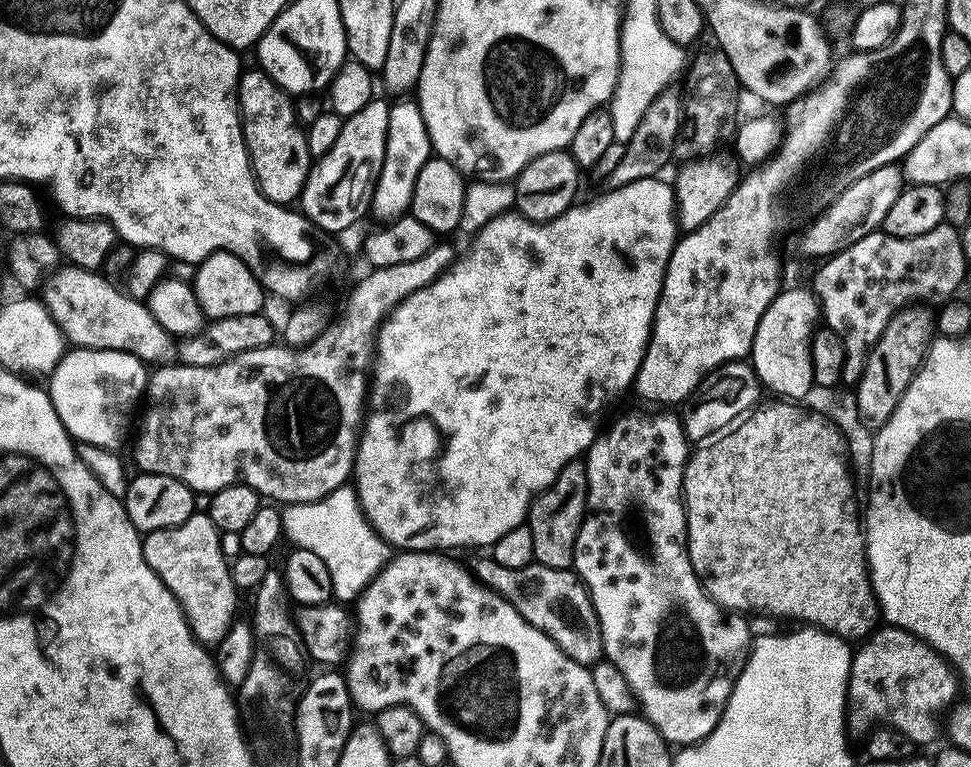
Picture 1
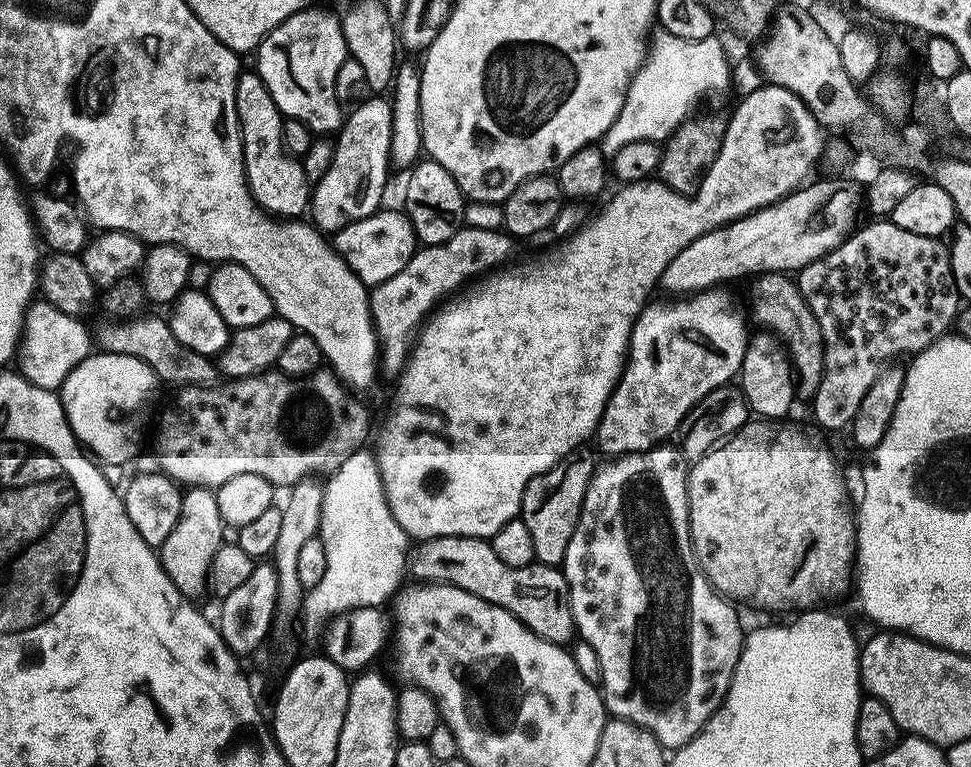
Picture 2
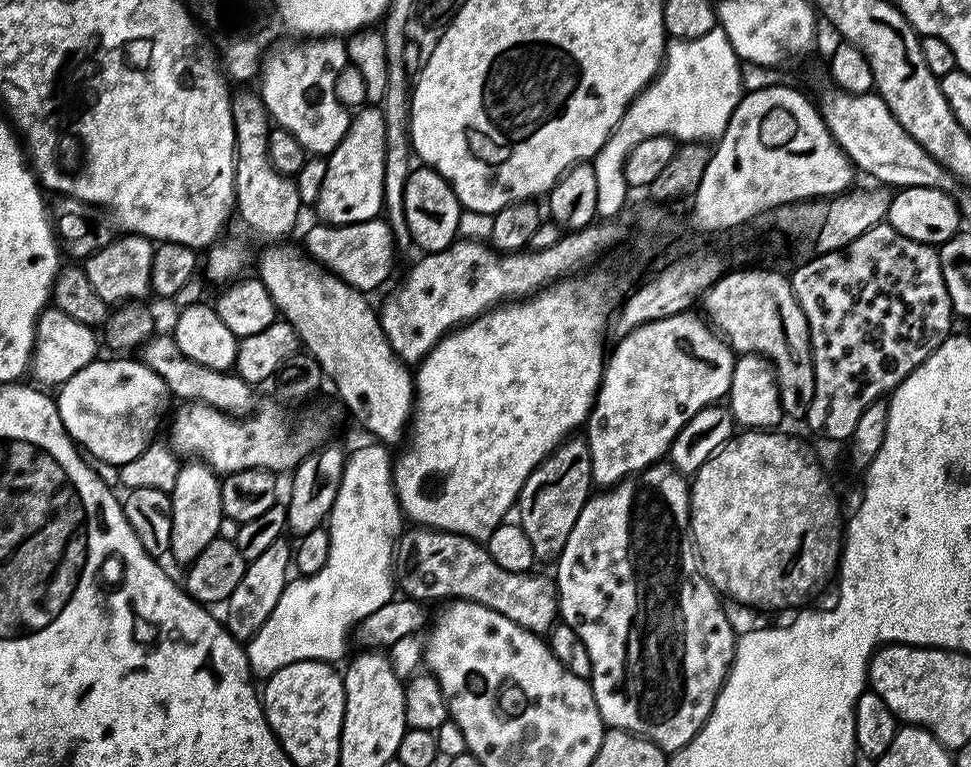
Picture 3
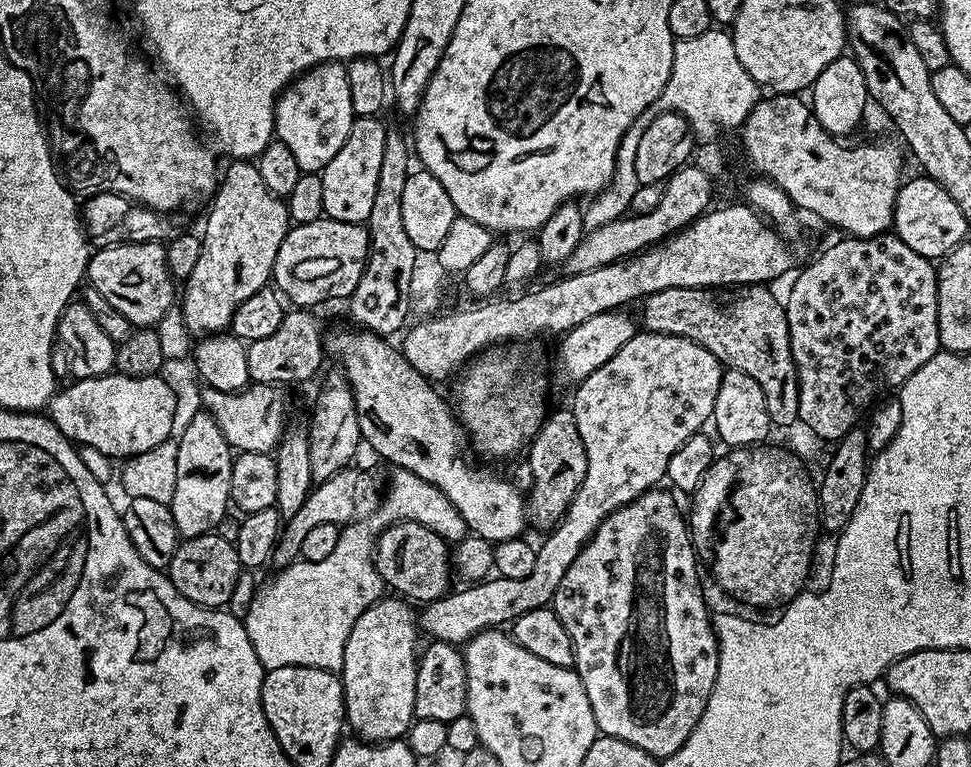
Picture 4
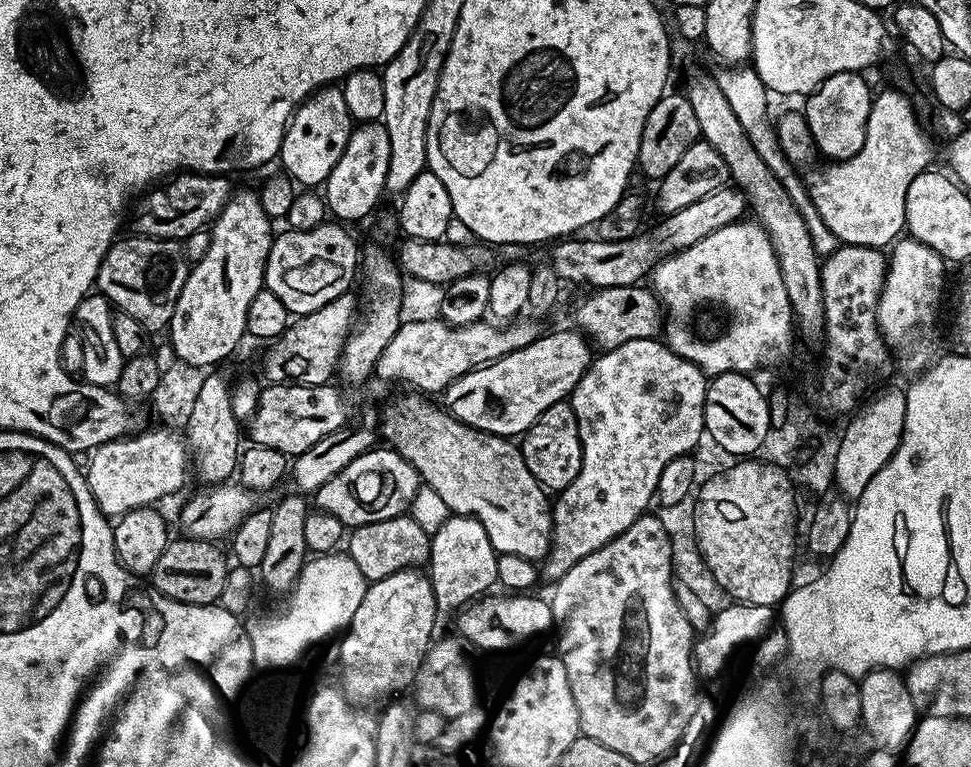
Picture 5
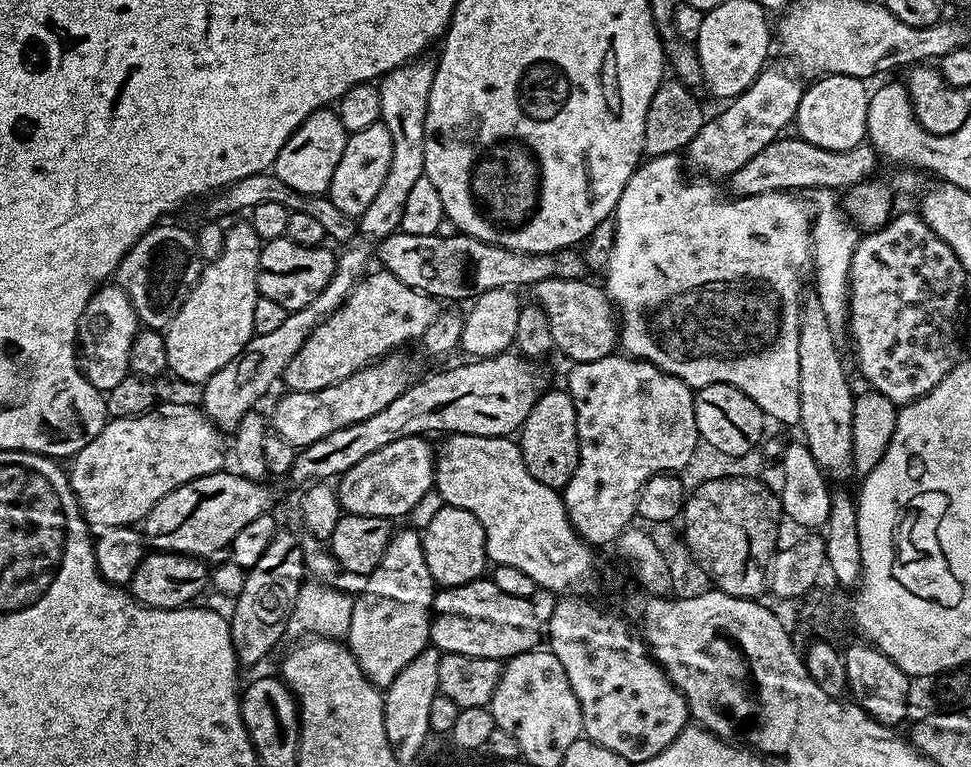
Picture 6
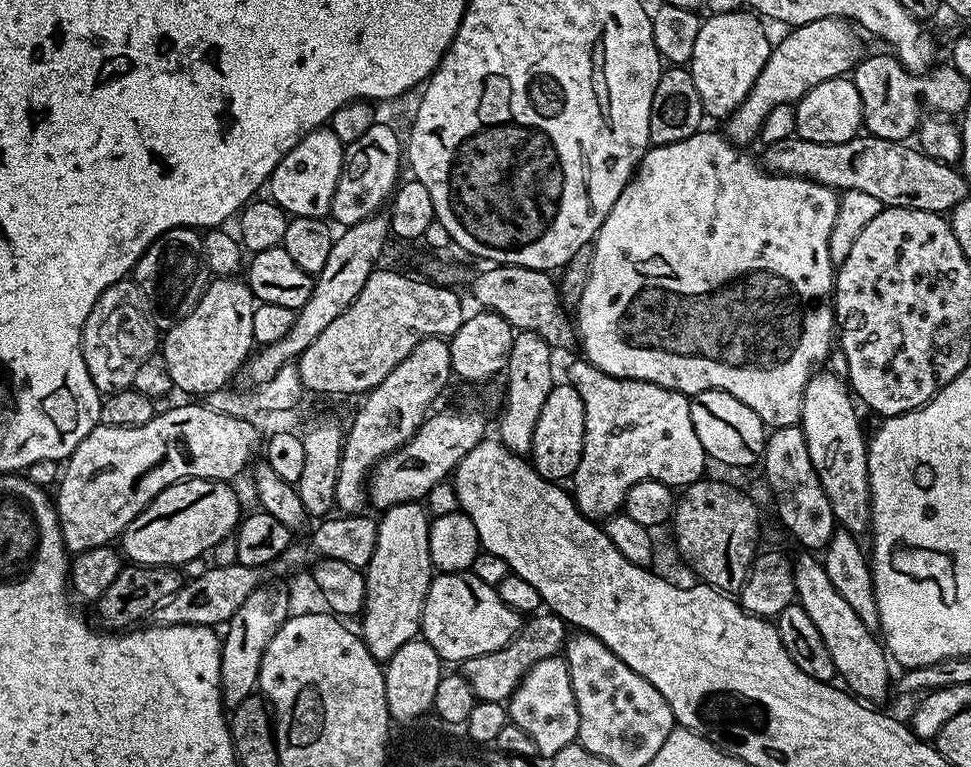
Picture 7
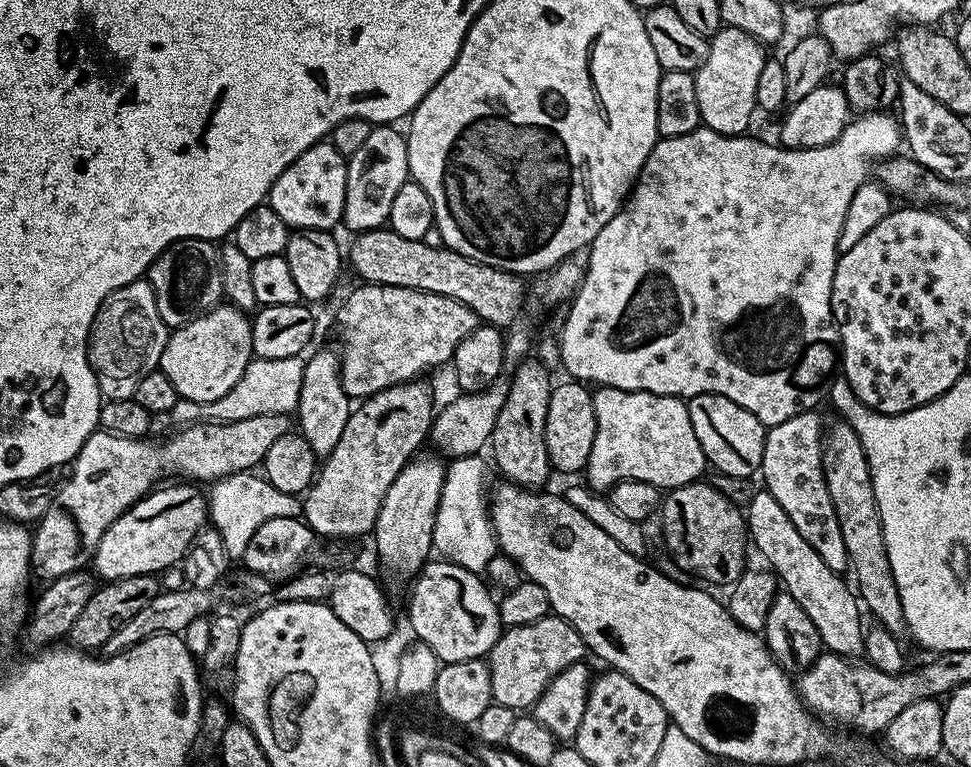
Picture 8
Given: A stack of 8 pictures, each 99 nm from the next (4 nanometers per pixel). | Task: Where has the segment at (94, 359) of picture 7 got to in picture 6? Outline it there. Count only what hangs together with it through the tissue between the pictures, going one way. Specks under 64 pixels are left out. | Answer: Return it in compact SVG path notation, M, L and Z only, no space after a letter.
M108 282L97 288L96 293L86 302L78 329L78 352L82 357L82 371L101 394L106 394L122 378L130 375L130 346L138 331L136 311L130 298L115 283Z

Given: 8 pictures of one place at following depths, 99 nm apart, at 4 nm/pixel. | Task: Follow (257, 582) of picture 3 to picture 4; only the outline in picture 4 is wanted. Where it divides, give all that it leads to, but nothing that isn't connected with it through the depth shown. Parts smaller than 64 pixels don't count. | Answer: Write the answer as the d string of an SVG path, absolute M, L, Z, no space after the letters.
M356 466L342 469L330 479L313 487L296 515L283 523L280 537L276 541L269 560L271 567L274 566L273 569L276 570L291 567L299 559L302 541L312 527L325 522L343 526L361 517L363 513L372 515L379 504L383 490L384 480L382 476L381 478L375 477L370 471L356 468Z

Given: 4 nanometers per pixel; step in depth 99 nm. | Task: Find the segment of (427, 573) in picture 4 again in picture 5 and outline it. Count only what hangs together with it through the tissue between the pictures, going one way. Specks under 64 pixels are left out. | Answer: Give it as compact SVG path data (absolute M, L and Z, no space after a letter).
M403 514L353 527L346 536L346 554L352 559L354 566L358 566L361 577L371 582L401 572L403 568L416 570L427 565L431 554L431 540L430 533L422 530L422 526L418 526L411 515Z

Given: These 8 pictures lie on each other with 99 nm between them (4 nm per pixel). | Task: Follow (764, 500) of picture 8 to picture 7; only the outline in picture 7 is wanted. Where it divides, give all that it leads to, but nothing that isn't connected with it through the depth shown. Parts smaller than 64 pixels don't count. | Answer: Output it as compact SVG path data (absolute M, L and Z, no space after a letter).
M800 554L804 556L795 557L792 573L794 574L794 582L796 586L796 600L806 610L806 614L810 614L810 622L814 622L814 626L818 626L818 630L822 634L822 642L826 642L826 650L830 650L830 658L834 658L834 666L836 667L836 675L846 685L847 691L853 696L864 702L876 702L872 700L884 700L888 696L888 683L891 682L892 676L888 673L888 664L890 665L890 657L877 635L866 628L862 624L858 615L854 614L854 609L834 590L833 583L826 576L826 570L823 563L819 559L816 560L815 555Z

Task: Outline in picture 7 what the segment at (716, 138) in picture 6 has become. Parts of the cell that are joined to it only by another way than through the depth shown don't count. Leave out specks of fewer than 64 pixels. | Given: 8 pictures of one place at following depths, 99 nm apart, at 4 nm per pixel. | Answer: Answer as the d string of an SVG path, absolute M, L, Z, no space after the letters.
M838 16L798 24L789 32L792 32L789 36L775 41L766 66L762 66L762 74L758 74L750 94L740 103L738 110L727 117L726 135L737 146L748 146L744 144L750 143L759 134L760 127L775 108L783 104L795 105L814 86L851 73L866 55L864 44L860 41L861 33L849 21Z

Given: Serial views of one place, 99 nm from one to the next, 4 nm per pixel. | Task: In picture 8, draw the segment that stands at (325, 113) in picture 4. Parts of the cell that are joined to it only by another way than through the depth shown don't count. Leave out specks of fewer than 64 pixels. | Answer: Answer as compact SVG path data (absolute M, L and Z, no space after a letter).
M321 142L310 146L306 154L294 158L282 174L278 174L278 182L268 191L267 205L288 224L289 229L299 230L313 228L314 230L332 230L344 218L344 203L346 202L346 174L348 161L338 154L330 142Z

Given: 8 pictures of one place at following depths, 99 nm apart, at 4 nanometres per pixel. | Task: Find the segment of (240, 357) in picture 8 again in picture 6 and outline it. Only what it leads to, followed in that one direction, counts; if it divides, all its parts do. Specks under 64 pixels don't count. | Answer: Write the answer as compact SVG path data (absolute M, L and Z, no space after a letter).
M251 222L236 224L229 227L224 234L222 254L218 258L207 261L201 272L198 282L192 287L191 294L182 302L182 310L163 329L166 342L166 358L168 359L168 372L176 375L178 379L185 380L188 384L203 385L205 380L222 370L226 362L234 359L248 344L254 335L254 302L258 298L256 291L256 275L262 241L254 230Z

